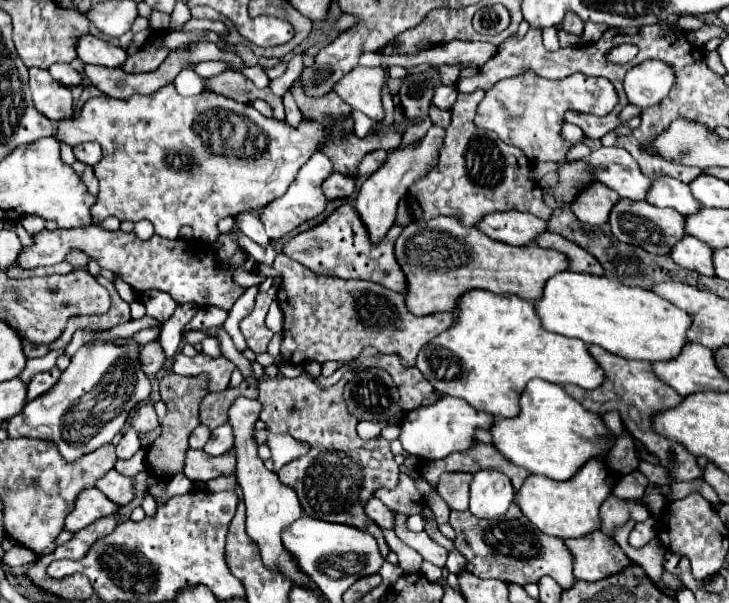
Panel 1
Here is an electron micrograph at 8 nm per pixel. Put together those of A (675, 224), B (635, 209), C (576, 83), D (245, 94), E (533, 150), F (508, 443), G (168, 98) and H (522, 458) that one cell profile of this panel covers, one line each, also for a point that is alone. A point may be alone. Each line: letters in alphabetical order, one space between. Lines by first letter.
A B
C E
D
F H
G

